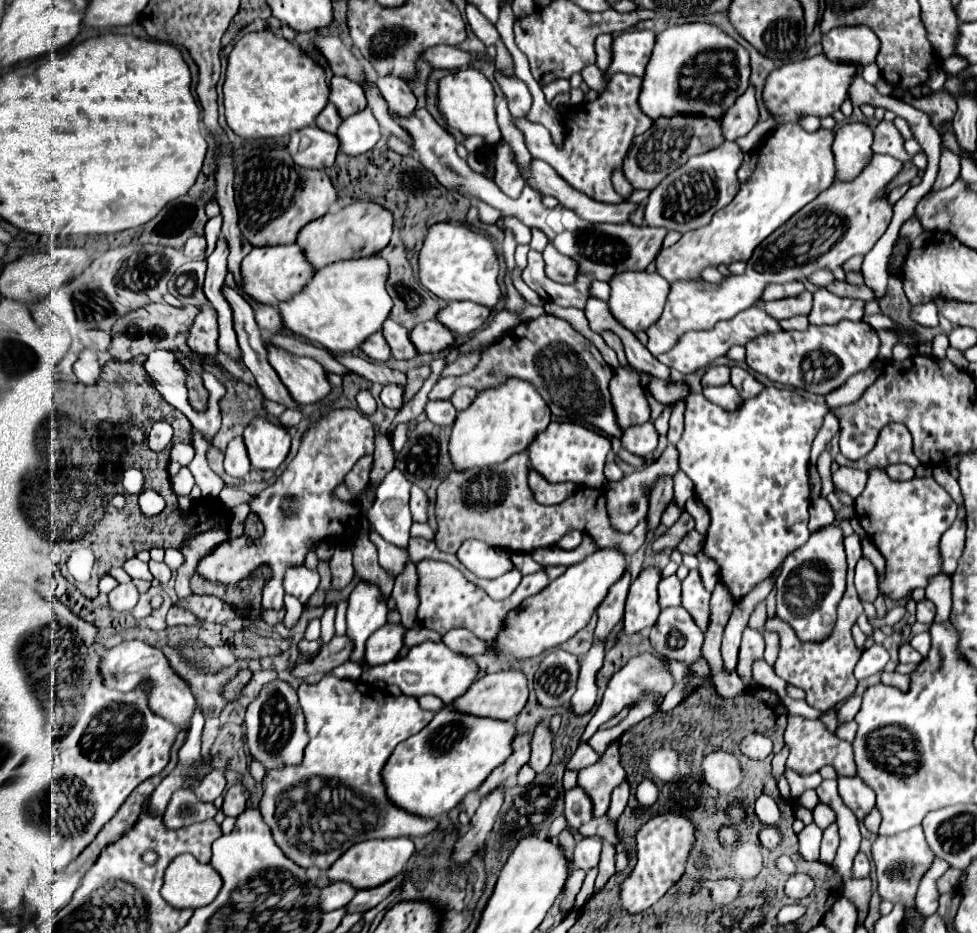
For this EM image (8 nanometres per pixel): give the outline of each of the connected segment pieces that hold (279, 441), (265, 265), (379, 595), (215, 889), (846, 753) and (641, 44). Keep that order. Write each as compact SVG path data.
M265 418L253 420L243 434L251 466L257 470L277 470L289 454L287 428L271 424Z
M283 244L283 246L267 246L267 248L253 248L245 260L241 262L241 292L253 296L257 304L273 304L291 300L293 294L301 292L307 280L313 276L313 268L305 260L301 248L297 244Z
M361 580L349 596L347 636L355 642L351 660L361 664L365 672L369 670L363 656L365 642L377 628L381 628L387 622L387 614L389 614L387 600L389 598L381 592L381 588L377 588L377 584L365 584L365 580Z
M191 854L177 856L165 870L161 896L173 908L201 908L221 890L221 876L211 864L201 864Z
M790 715L785 730L785 744L790 752L786 767L795 769L799 774L811 774L825 764L831 764L837 770L839 778L857 774L851 744L837 738L833 732L829 732L827 726L820 719L805 720L801 716Z
M629 30L629 32L615 36L611 64L603 72L603 78L609 82L611 76L617 72L643 76L653 44L655 44L655 32L651 30Z

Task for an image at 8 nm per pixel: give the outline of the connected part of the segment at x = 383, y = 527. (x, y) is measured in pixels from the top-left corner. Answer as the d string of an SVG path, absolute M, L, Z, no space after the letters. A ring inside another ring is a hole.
M393 468L377 488L377 500L367 514L373 530L377 530L387 542L405 550L409 546L409 528L413 522L409 512L409 488L411 482Z

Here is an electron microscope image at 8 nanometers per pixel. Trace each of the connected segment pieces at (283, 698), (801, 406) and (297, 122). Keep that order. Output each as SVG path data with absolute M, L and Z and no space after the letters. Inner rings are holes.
M273 678L267 684L263 684L259 696L247 706L245 728L245 738L251 756L259 760L267 770L301 762L307 744L307 734L303 712L297 702L297 690L291 686L291 682L283 678Z
M767 386L759 396L745 400L741 408L733 412L717 408L717 404L695 392L689 394L685 404L685 432L677 442L677 450L681 470L691 478L695 496L711 514L703 550L719 564L719 578L725 580L733 598L741 600L757 582L771 576L789 552L809 538L809 452L829 408L803 398L791 388L779 386Z
M251 32L243 36L233 52L229 54L229 64L225 72L223 82L223 106L225 106L225 120L229 128L247 138L279 138L291 132L297 132L305 126L313 126L319 112L327 106L329 98L329 86L325 82L325 70L315 62L313 56L309 56L305 50L301 50L297 44L275 36L273 32Z

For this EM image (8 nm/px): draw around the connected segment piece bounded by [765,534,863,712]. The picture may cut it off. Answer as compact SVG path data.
M857 534L845 538L845 552L847 552L848 564L847 590L841 598L841 604L837 606L837 620L835 620L833 632L825 640L819 642L819 648L817 648L817 644L805 644L803 640L797 640L797 634L793 632L793 628L789 628L777 616L767 618L767 622L765 622L765 630L776 632L781 636L781 650L779 650L777 662L775 662L777 676L781 676L785 682L789 682L797 688L803 688L807 704L821 710L821 712L825 712L825 710L833 708L837 702L853 696L853 692L857 688L857 678L853 676L853 668L863 652L861 648L856 647L851 633L853 622L863 614L861 600L859 600L857 590L853 586L855 567L859 556L861 556L861 540L857 538Z

